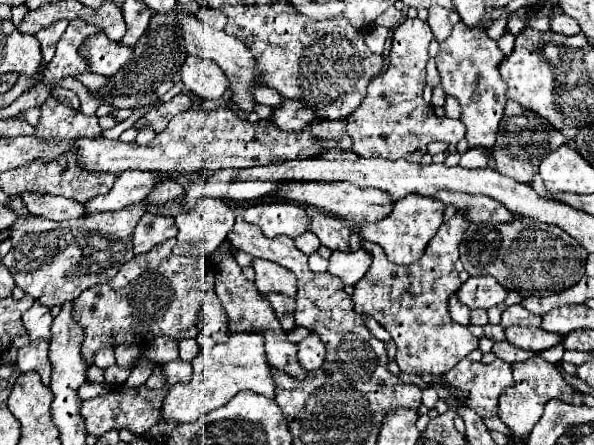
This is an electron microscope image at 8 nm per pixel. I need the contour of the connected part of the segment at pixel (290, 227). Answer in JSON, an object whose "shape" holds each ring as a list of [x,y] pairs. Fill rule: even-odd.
{"shape":[[[259,202],[243,210],[243,220],[261,228],[269,238],[297,238],[307,230],[307,210],[289,202]]]}

